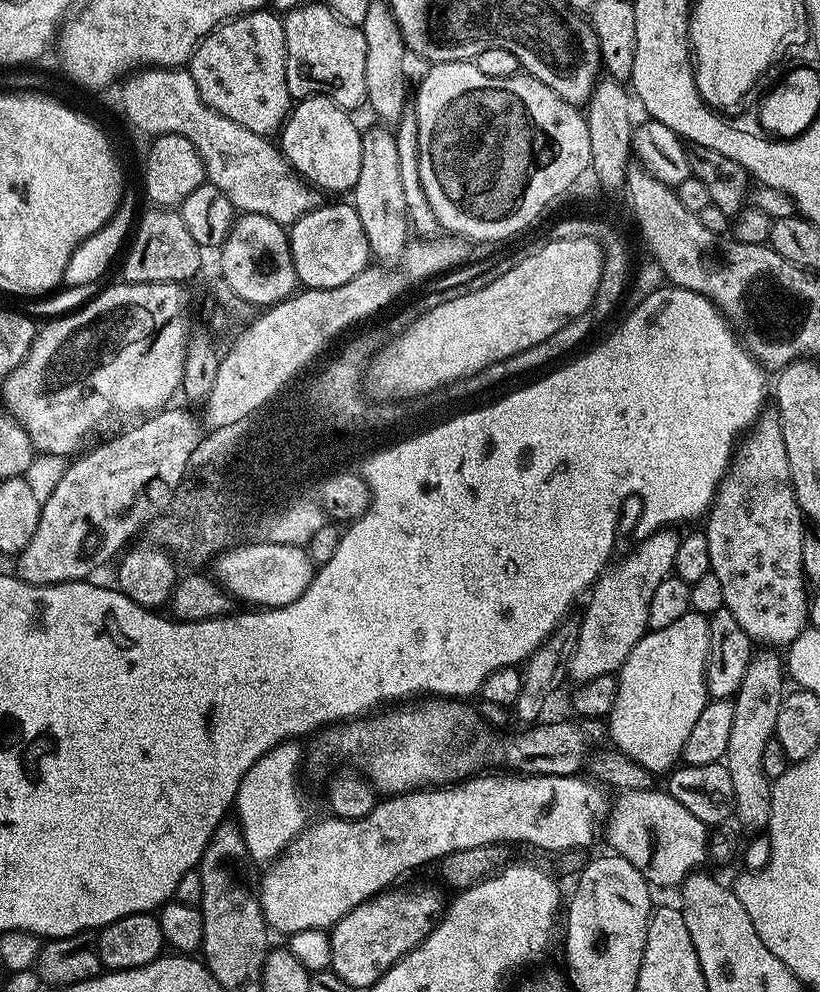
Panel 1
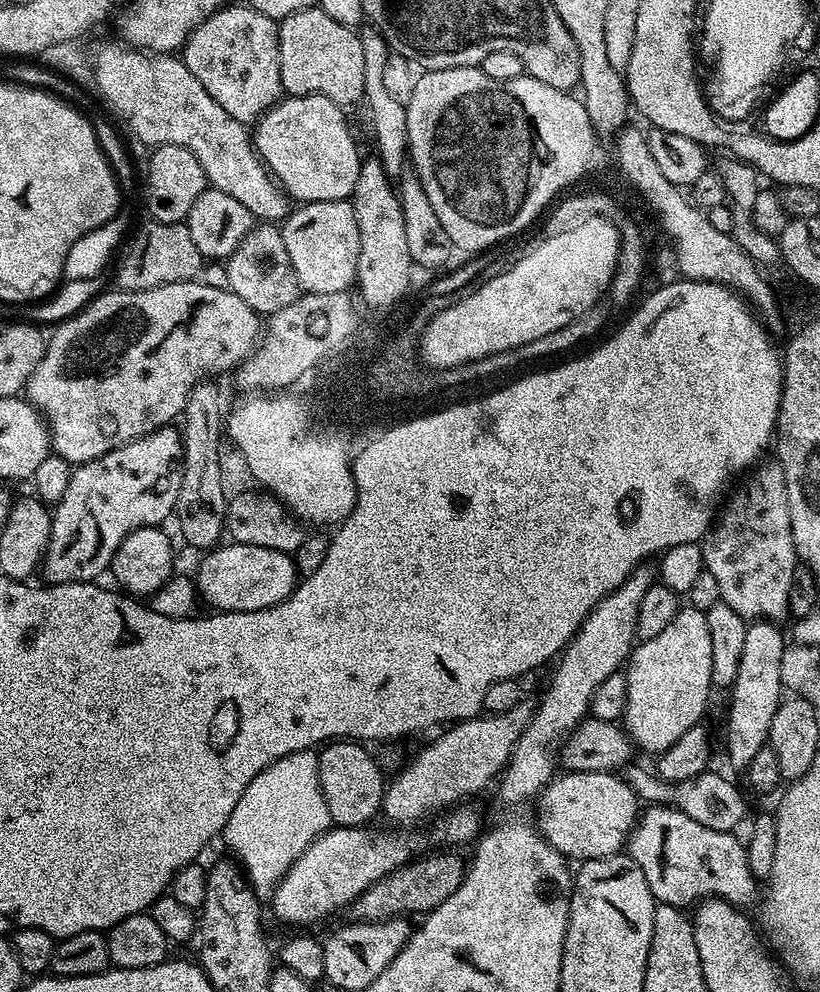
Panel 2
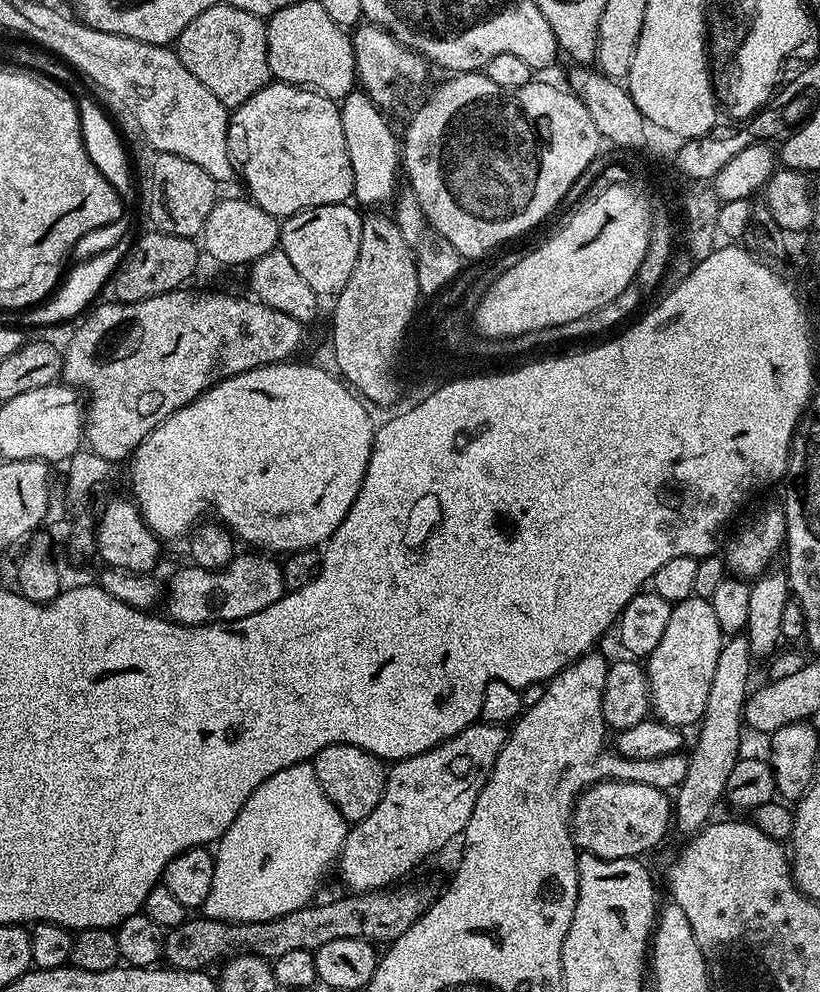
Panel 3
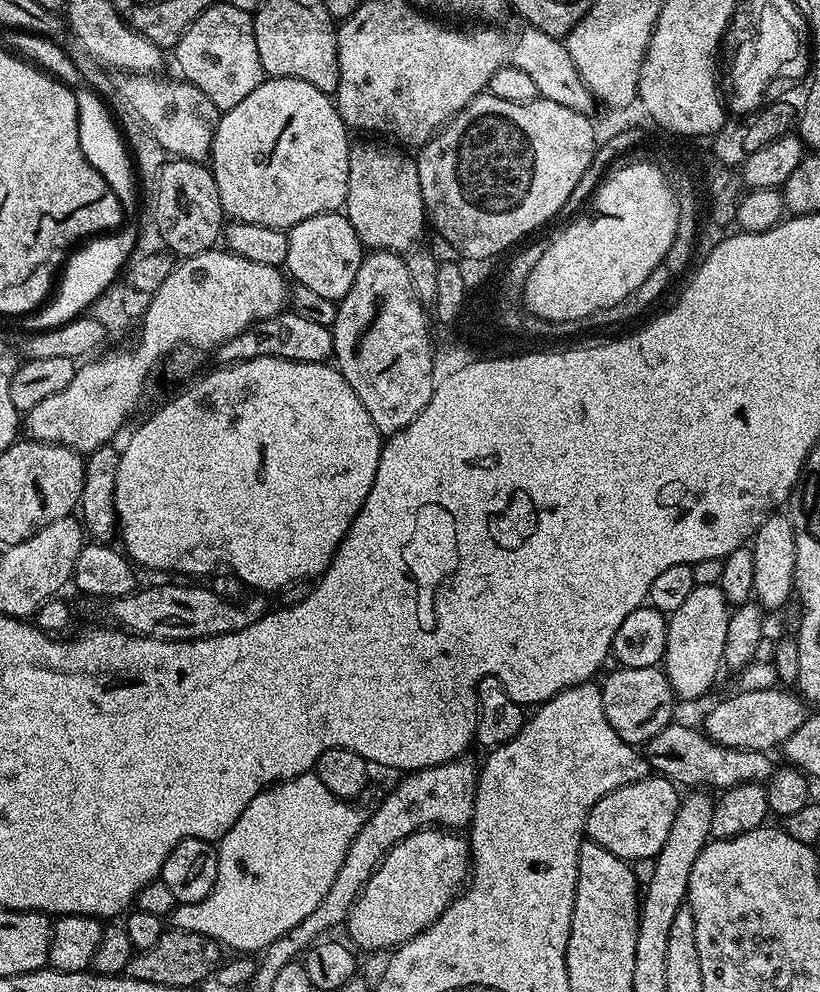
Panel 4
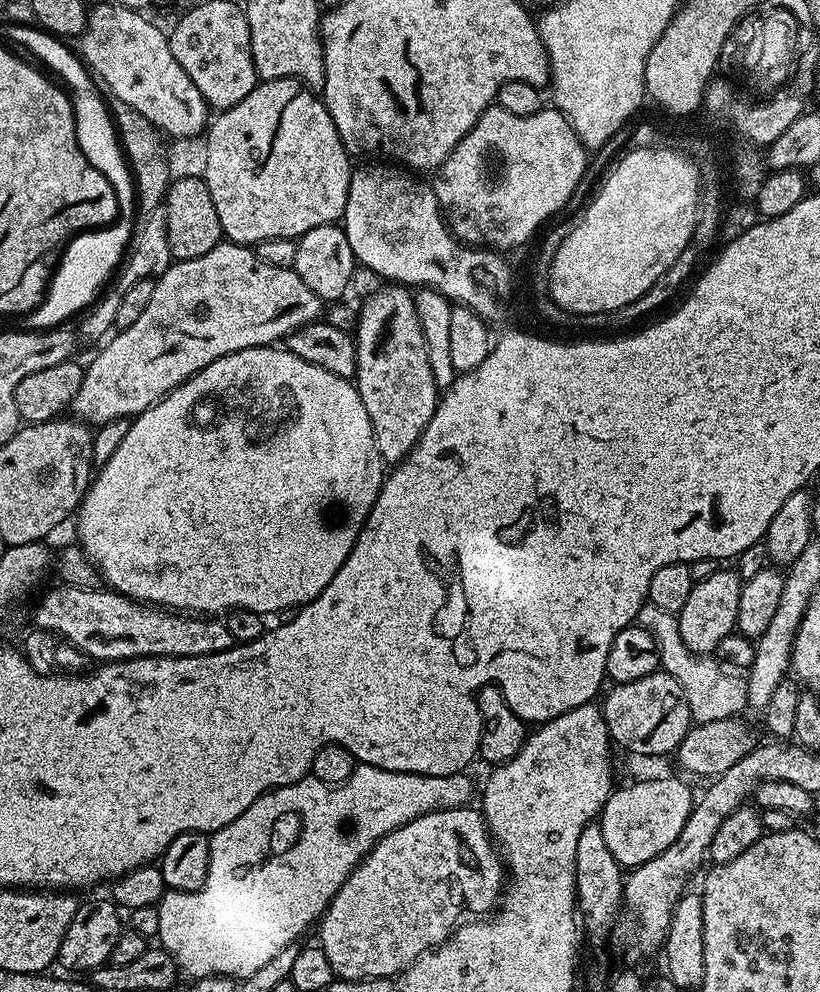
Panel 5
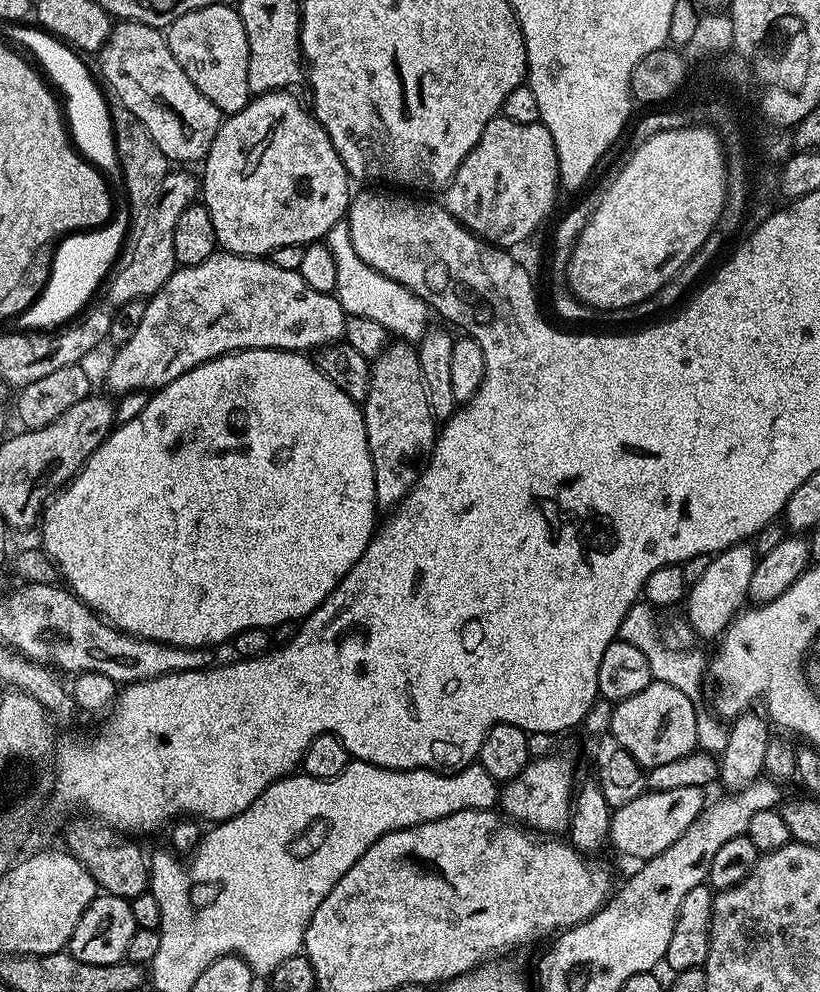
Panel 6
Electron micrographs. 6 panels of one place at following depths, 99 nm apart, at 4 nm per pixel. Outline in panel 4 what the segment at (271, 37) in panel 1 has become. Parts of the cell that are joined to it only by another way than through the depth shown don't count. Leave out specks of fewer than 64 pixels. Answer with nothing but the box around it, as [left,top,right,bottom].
[174,2,266,113]

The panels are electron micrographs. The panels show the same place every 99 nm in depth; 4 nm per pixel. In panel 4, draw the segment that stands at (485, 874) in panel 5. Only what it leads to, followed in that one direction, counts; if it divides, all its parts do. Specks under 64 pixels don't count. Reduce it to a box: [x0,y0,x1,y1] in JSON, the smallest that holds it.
[346,826,470,953]

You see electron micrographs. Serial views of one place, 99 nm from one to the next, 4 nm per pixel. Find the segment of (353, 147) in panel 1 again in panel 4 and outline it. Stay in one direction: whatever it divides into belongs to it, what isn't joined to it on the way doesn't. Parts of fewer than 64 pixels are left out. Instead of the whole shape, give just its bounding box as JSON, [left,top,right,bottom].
[210,76,350,230]

